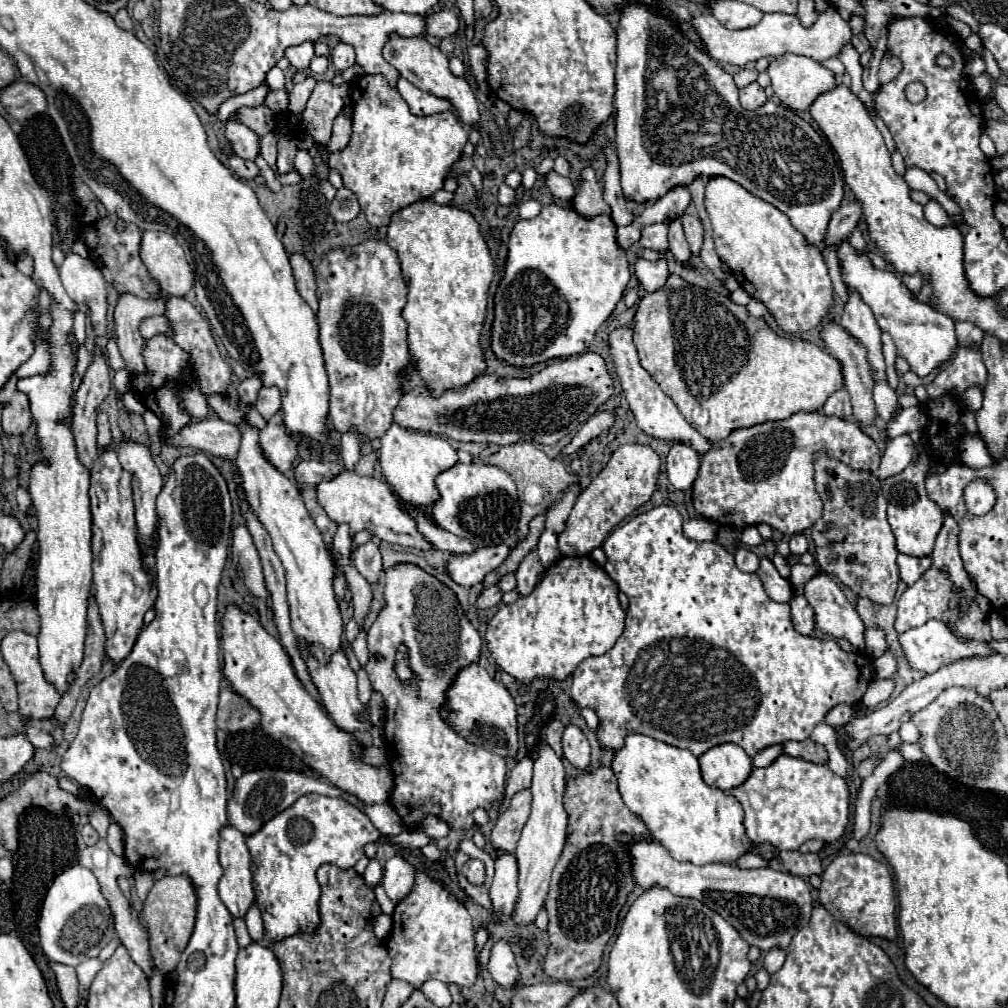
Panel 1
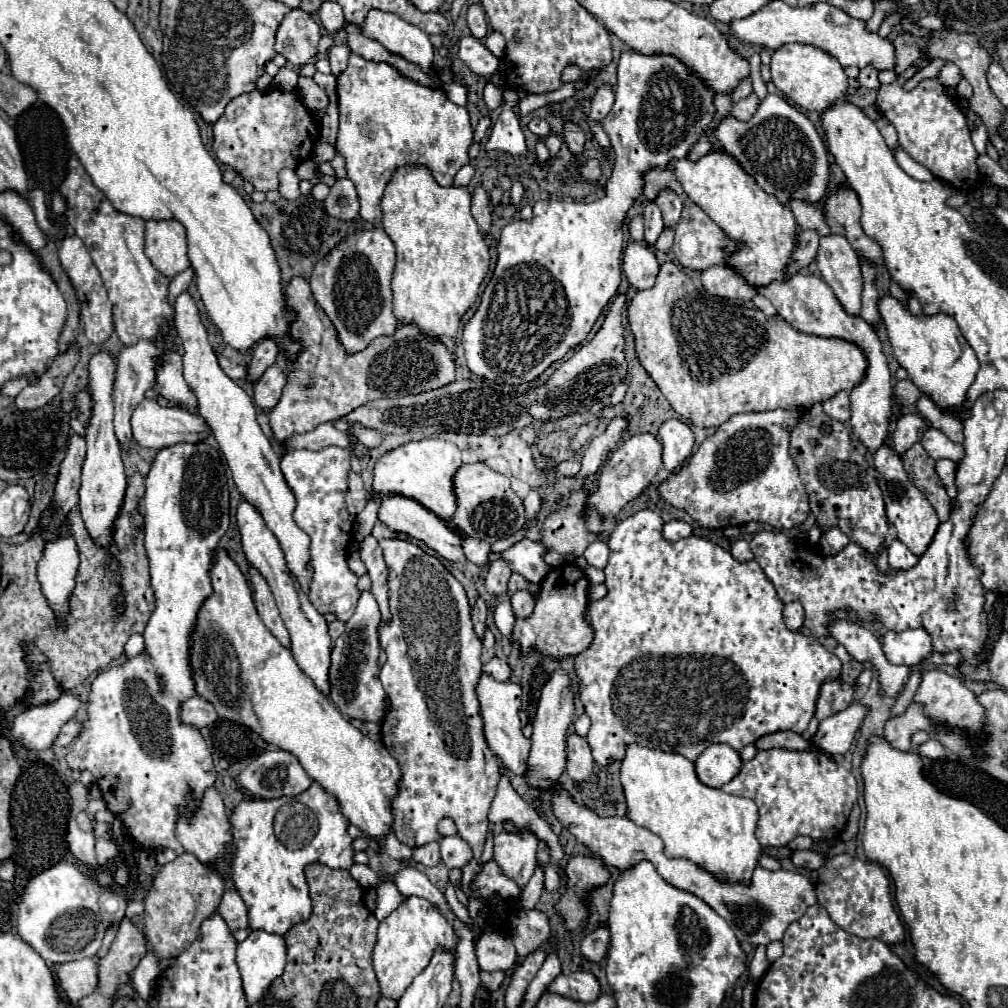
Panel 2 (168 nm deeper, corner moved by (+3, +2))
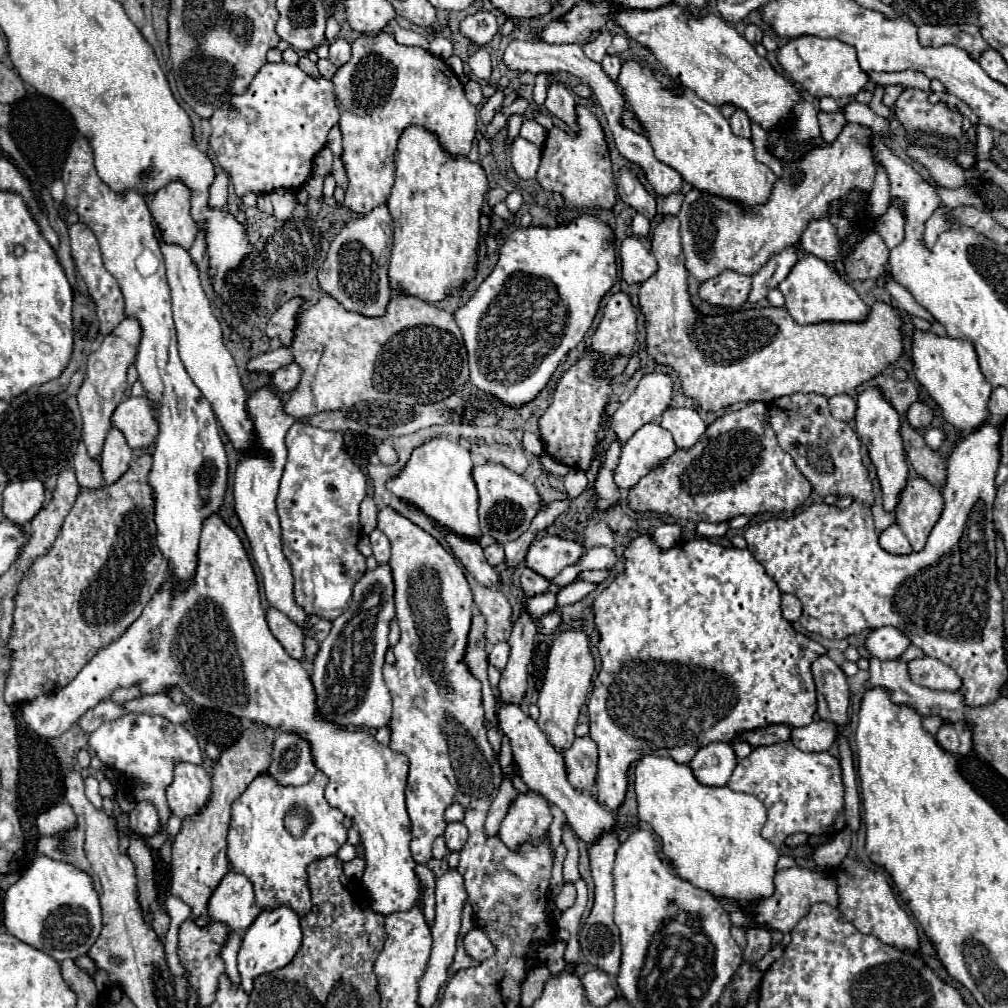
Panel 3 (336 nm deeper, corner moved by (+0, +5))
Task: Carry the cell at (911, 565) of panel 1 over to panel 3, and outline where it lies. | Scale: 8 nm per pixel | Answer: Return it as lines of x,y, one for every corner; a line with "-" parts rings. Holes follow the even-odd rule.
897,524
889,526
881,536
879,536
879,544
883,550
887,550
889,554
913,554
913,548
909,544
909,540
905,538
905,534
899,530

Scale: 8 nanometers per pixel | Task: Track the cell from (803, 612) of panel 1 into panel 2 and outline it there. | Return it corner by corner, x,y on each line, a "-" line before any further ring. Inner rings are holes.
792,601
792,603
786,603
784,605
784,623
788,629
792,631
798,631
804,623
804,609
798,601

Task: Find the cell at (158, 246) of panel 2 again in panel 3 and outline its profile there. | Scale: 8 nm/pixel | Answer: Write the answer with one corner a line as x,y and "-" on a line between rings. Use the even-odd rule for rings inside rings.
171,182
171,184
167,184
163,190
159,190
155,194
155,198
151,200
149,210
153,214
153,220
155,220
155,224
157,224
159,232
161,232
161,240
165,244
177,244
177,246
181,246
185,250
189,250
193,246
195,236
197,236
197,226
195,226
195,222
193,222
193,218
189,214
189,208
191,208
189,190
181,182

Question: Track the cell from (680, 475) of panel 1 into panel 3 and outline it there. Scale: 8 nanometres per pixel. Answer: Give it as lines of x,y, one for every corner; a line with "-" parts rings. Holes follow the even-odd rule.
667,408
661,416
661,426
671,432
679,450
687,450
697,444
705,432
705,422
701,420
699,412
691,408

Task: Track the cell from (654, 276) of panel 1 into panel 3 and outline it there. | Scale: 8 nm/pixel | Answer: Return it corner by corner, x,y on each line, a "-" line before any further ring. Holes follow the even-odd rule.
629,236
621,244
621,278
627,284
641,284
657,272
657,260
639,238

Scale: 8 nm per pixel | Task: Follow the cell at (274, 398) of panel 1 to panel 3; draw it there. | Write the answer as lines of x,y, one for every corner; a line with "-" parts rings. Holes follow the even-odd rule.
291,362
271,374
271,386
279,392
293,392
295,386
299,384
299,378
301,378
301,370
295,362

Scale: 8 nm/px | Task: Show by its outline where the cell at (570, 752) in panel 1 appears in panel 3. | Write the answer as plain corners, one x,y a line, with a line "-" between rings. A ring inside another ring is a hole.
589,736
575,738
573,746
563,752
563,758
569,782
581,792
589,790
597,774
597,744

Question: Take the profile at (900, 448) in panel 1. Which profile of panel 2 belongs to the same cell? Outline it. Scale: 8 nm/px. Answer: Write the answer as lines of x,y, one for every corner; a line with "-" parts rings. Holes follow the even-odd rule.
904,413
898,423
896,429
892,433
892,443
894,443
894,451
900,455
904,453
908,447
912,447
916,441
922,439
924,431
928,429
926,421
918,415
918,413

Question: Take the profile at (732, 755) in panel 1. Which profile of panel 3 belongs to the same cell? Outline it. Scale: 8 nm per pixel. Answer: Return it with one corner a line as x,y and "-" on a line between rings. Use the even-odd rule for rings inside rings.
711,742
695,754
691,760
691,770
695,778
705,786
725,786
729,776
737,766
737,756
733,746
727,742

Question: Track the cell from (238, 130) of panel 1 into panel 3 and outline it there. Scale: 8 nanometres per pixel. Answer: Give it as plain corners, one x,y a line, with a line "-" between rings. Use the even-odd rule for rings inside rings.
285,62
265,64
253,78
245,94
233,96
211,116
211,138
209,144
217,156
221,168
231,176
235,194
243,196
247,192
265,194
275,188
297,190
311,176
311,166
315,154
325,146
327,132
339,122
339,108
335,102
333,82
325,78
311,78
299,70
299,66
289,66

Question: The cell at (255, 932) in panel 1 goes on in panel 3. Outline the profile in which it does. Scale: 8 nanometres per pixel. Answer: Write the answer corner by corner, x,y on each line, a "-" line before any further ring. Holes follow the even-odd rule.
231,932
221,946
221,958
225,960
225,972
231,978
231,982
235,982
235,984
239,984
239,972
237,972
239,948
241,948
241,936
237,932

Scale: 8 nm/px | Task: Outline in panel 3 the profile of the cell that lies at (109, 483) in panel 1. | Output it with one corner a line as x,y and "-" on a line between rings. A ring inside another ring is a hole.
125,318
87,360
87,378
77,394
81,418
83,418
83,442
89,456
99,462
103,452
103,442
111,430
111,416
115,408
123,402
123,390
127,388
127,366
135,362
135,346
139,344
139,324
133,318

